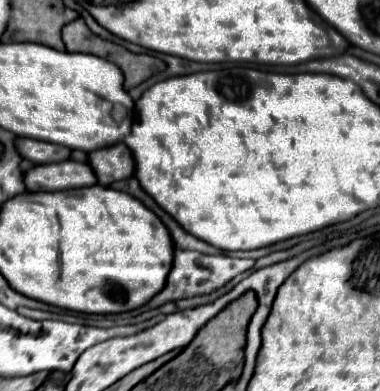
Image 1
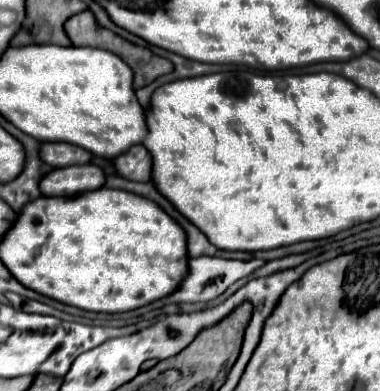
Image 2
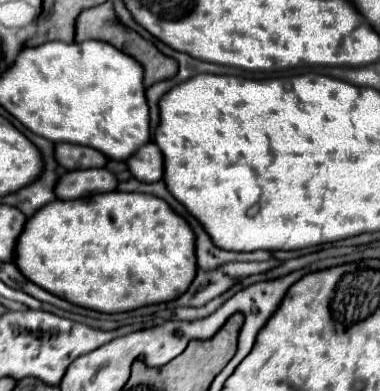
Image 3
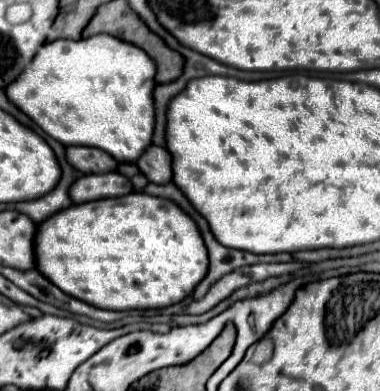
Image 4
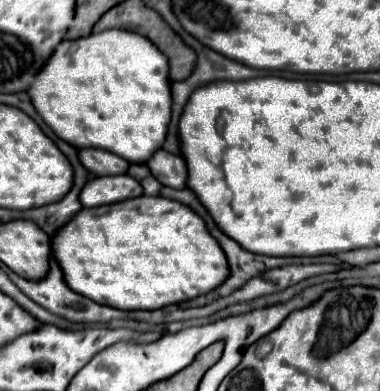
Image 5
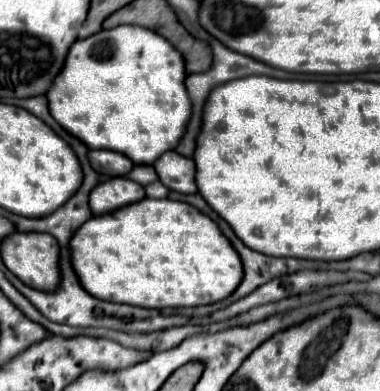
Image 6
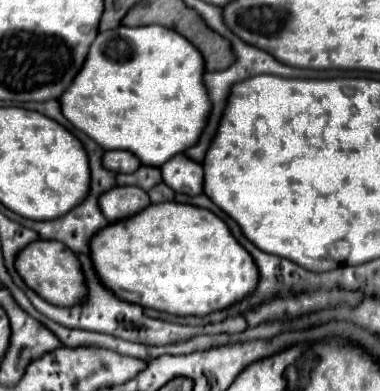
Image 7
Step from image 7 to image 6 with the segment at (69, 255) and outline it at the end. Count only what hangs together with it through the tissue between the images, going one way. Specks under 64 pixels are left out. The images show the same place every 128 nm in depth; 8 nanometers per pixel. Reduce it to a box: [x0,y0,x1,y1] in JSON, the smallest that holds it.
[2,232,60,292]

